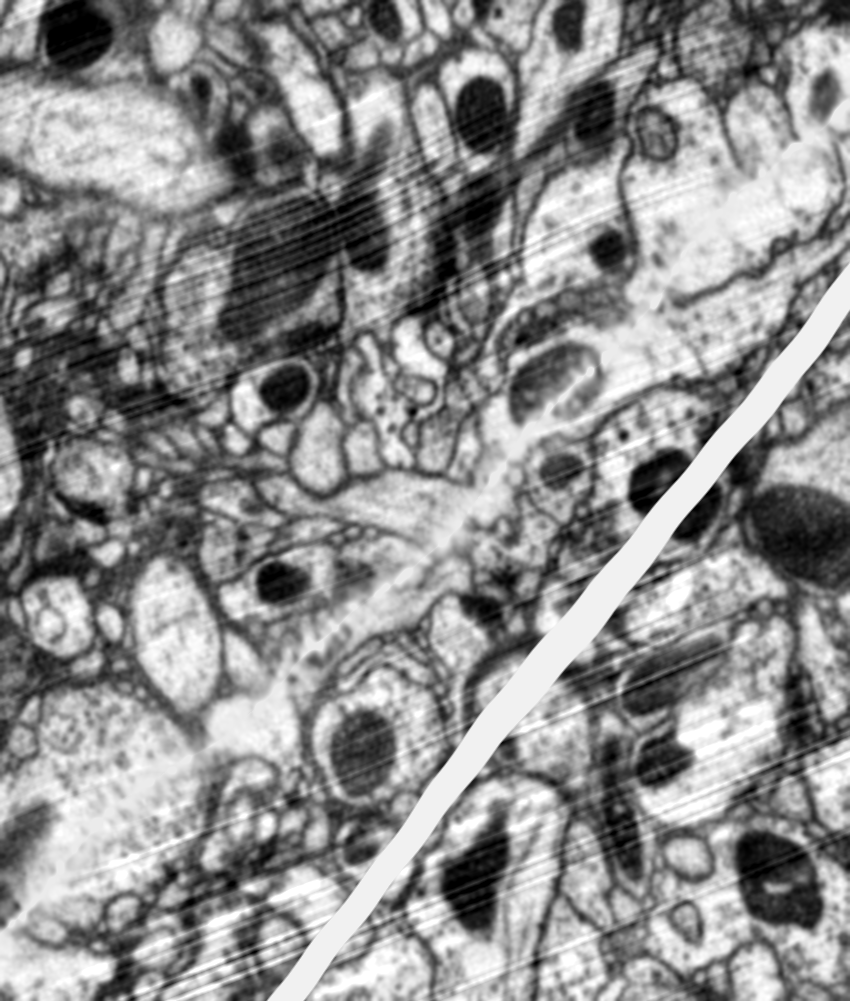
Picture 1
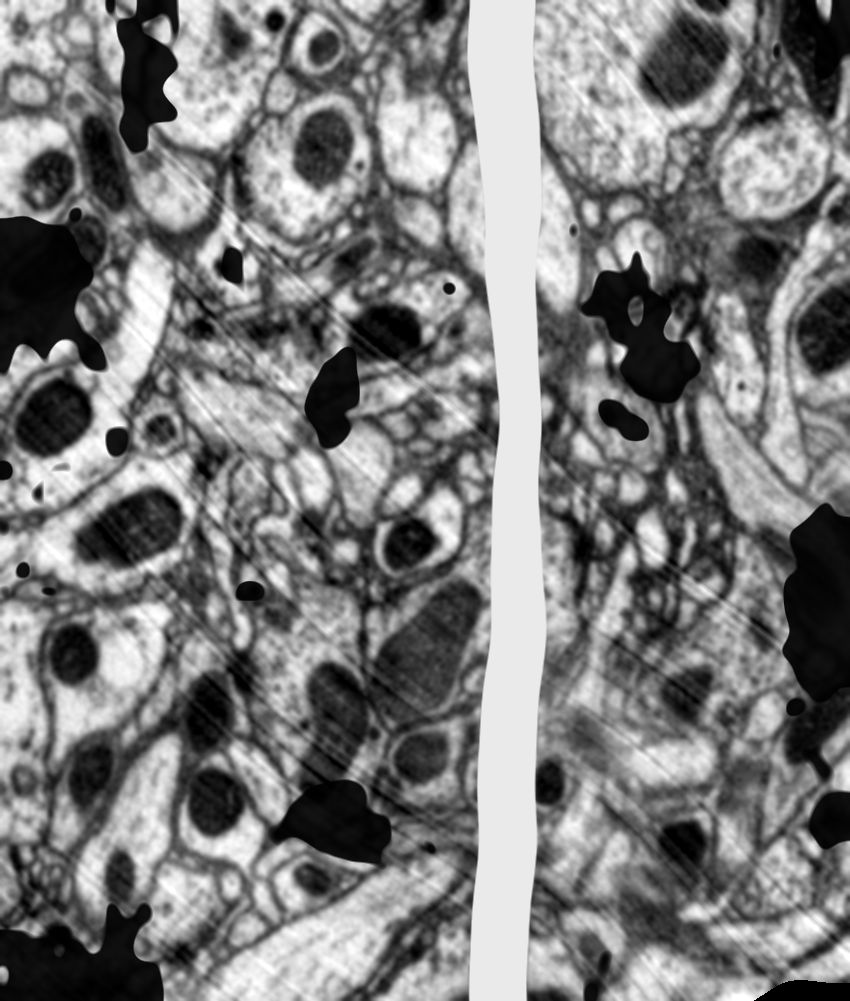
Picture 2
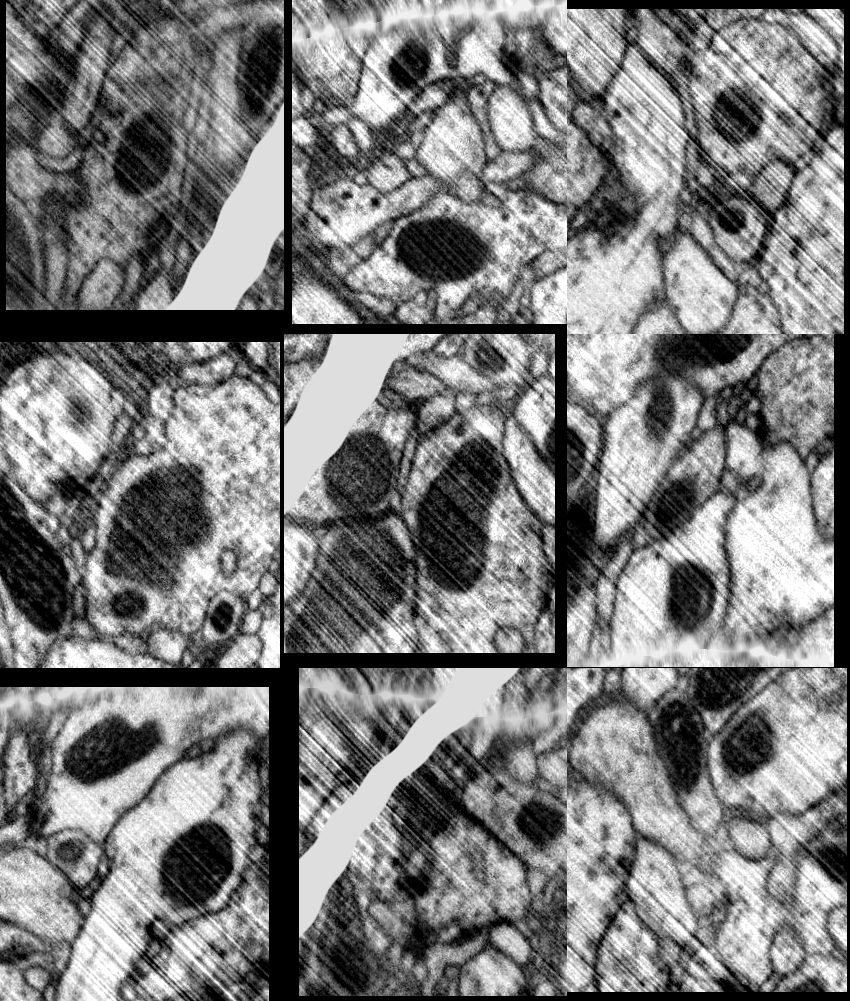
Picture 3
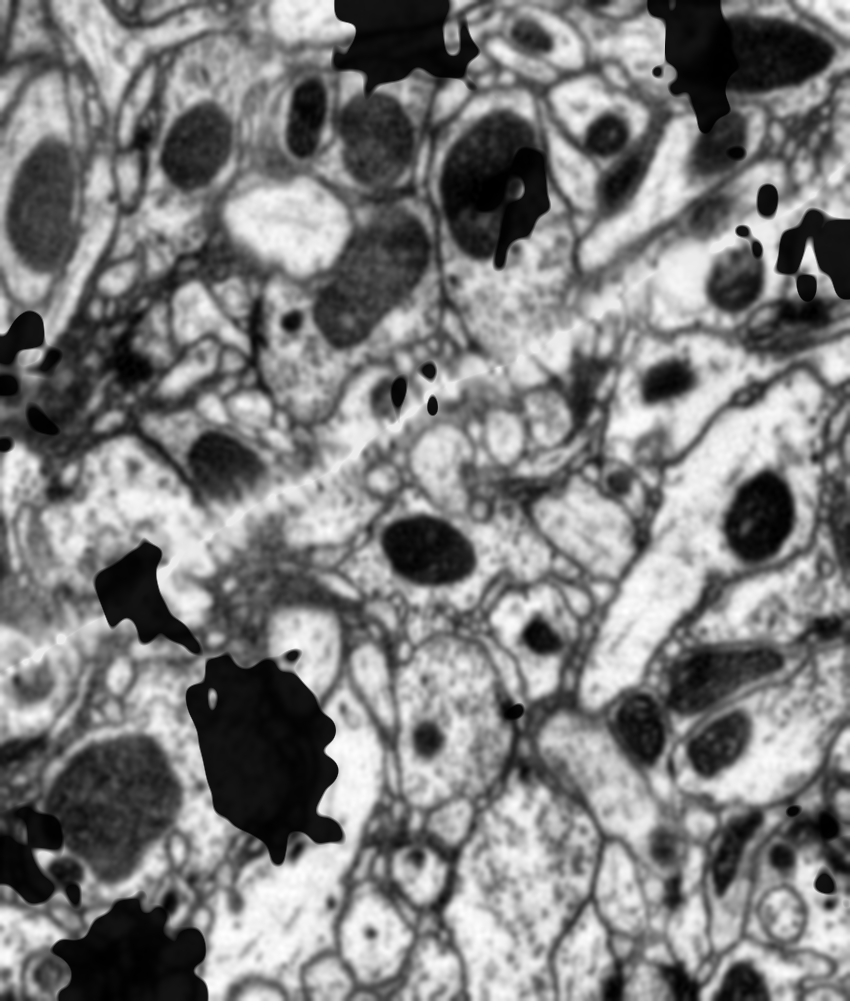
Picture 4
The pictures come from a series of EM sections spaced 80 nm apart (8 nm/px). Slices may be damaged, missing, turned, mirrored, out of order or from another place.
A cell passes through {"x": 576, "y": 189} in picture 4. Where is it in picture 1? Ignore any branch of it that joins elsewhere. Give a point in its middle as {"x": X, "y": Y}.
{"x": 430, "y": 114}

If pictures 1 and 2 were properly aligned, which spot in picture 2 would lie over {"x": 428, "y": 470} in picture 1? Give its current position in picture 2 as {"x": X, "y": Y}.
{"x": 258, "y": 459}

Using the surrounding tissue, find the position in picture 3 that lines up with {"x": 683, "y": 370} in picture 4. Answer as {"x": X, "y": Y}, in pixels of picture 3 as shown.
{"x": 124, "y": 735}

